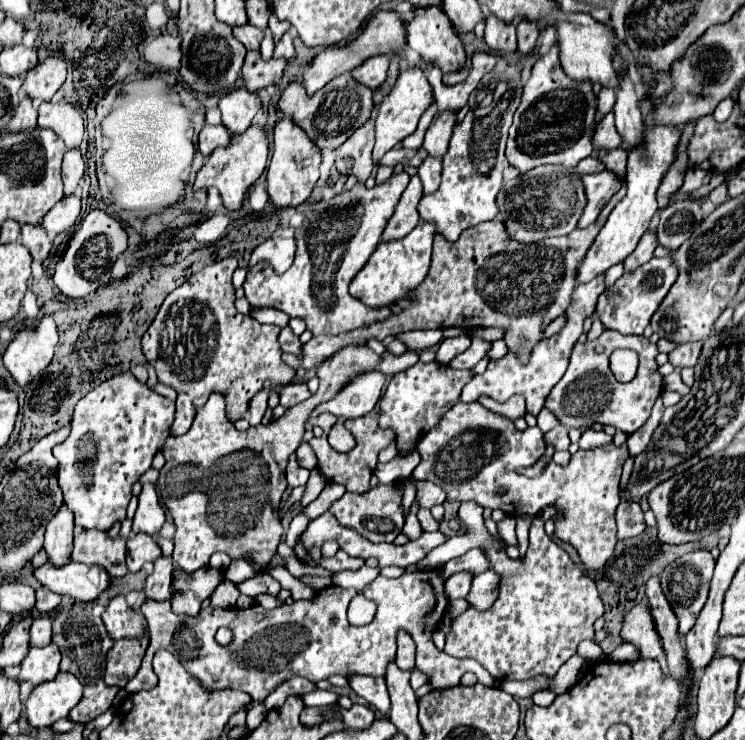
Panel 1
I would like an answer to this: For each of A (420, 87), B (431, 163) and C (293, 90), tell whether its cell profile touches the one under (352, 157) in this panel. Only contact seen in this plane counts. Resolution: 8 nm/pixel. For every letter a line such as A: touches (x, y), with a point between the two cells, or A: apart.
A: touches (374, 143)
B: apart
C: touches (357, 127)

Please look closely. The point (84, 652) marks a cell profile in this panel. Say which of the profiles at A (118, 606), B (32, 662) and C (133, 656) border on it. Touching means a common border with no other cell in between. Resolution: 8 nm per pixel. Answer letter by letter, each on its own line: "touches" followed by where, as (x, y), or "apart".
A: touches (106, 629)
B: touches (60, 653)
C: touches (105, 669)

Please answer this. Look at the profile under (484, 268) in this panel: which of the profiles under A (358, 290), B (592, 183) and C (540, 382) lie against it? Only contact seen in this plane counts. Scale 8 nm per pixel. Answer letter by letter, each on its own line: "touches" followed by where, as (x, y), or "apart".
A: touches (428, 268)
B: touches (601, 209)
C: touches (527, 355)

